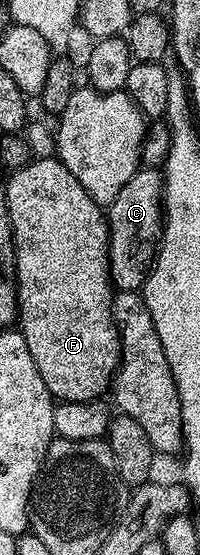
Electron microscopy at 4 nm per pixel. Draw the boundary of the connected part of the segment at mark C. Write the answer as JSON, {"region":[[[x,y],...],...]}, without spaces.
{"region":[[[140,167],[117,191],[117,199],[106,210],[107,222],[107,267],[111,270],[111,284],[120,293],[134,293],[142,290],[143,281],[151,272],[151,266],[155,264],[157,246],[163,231],[163,175],[159,169]]]}

